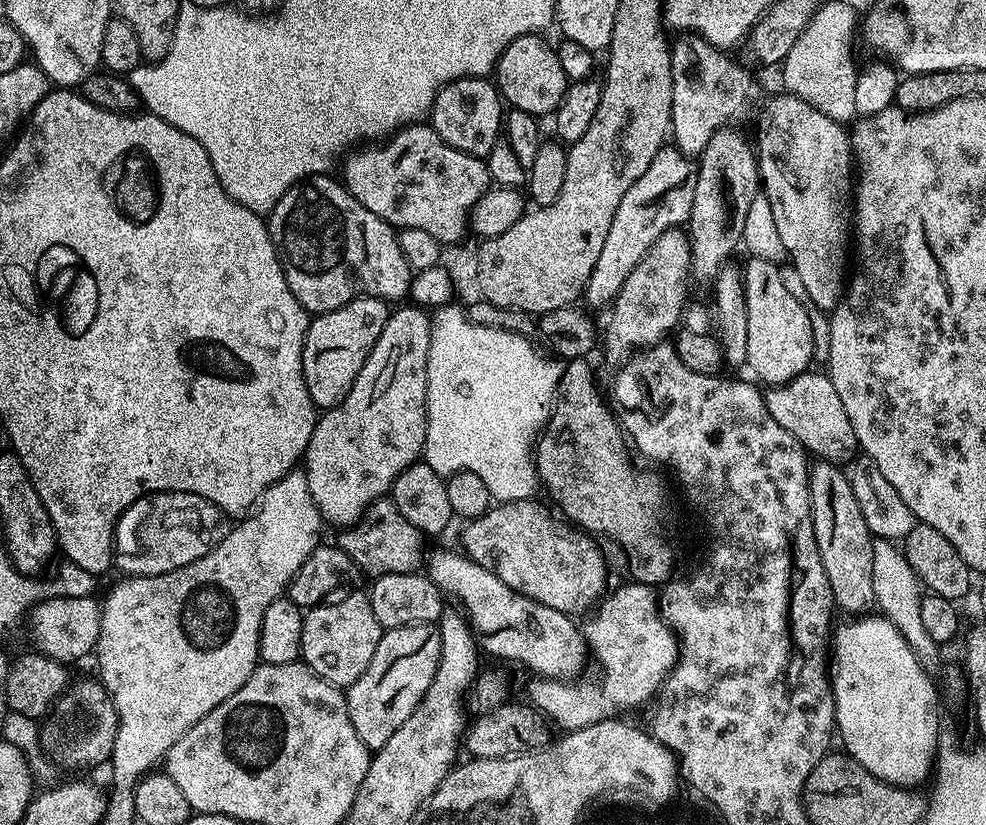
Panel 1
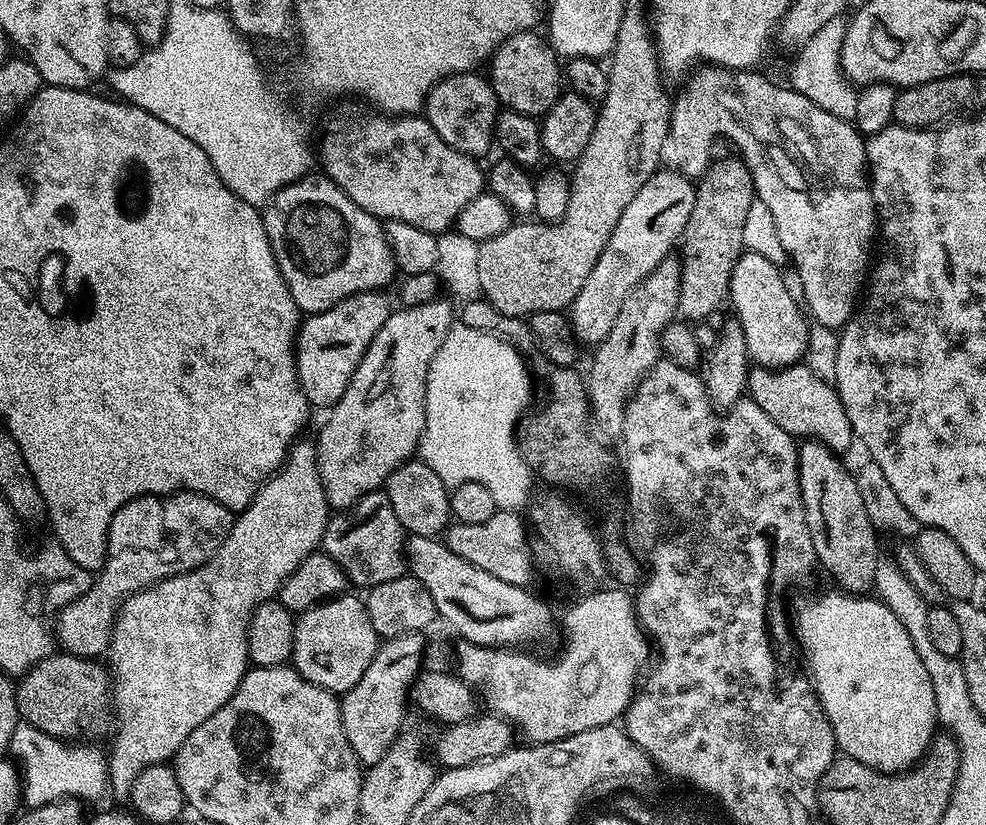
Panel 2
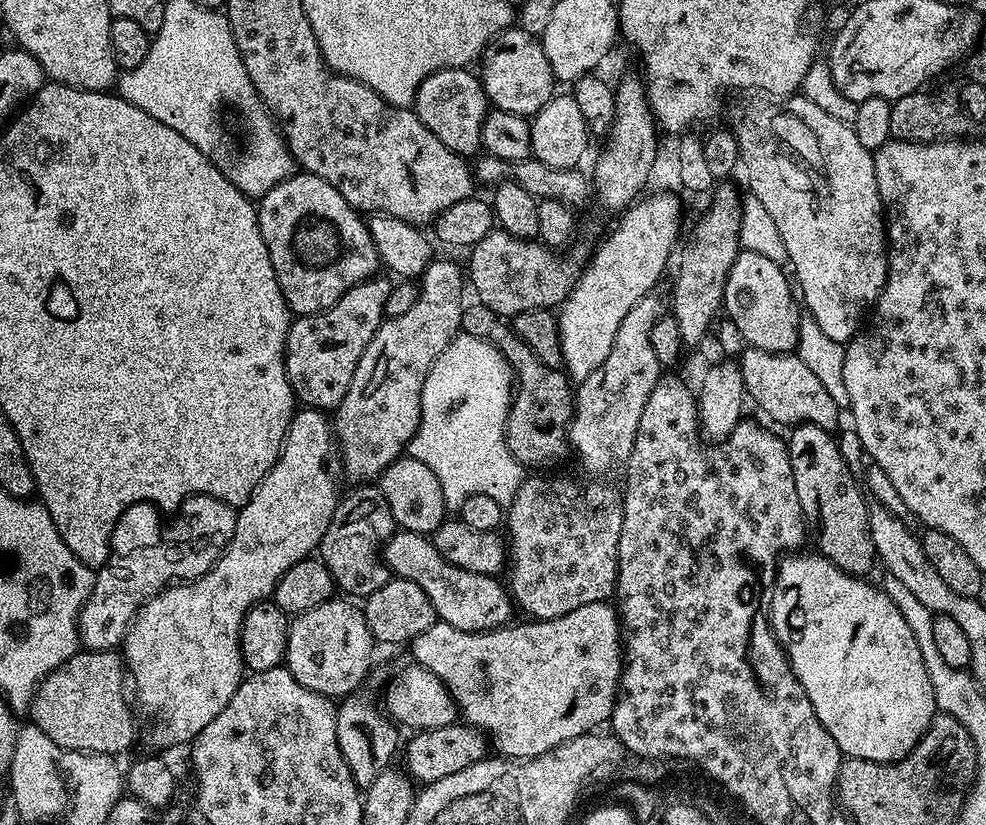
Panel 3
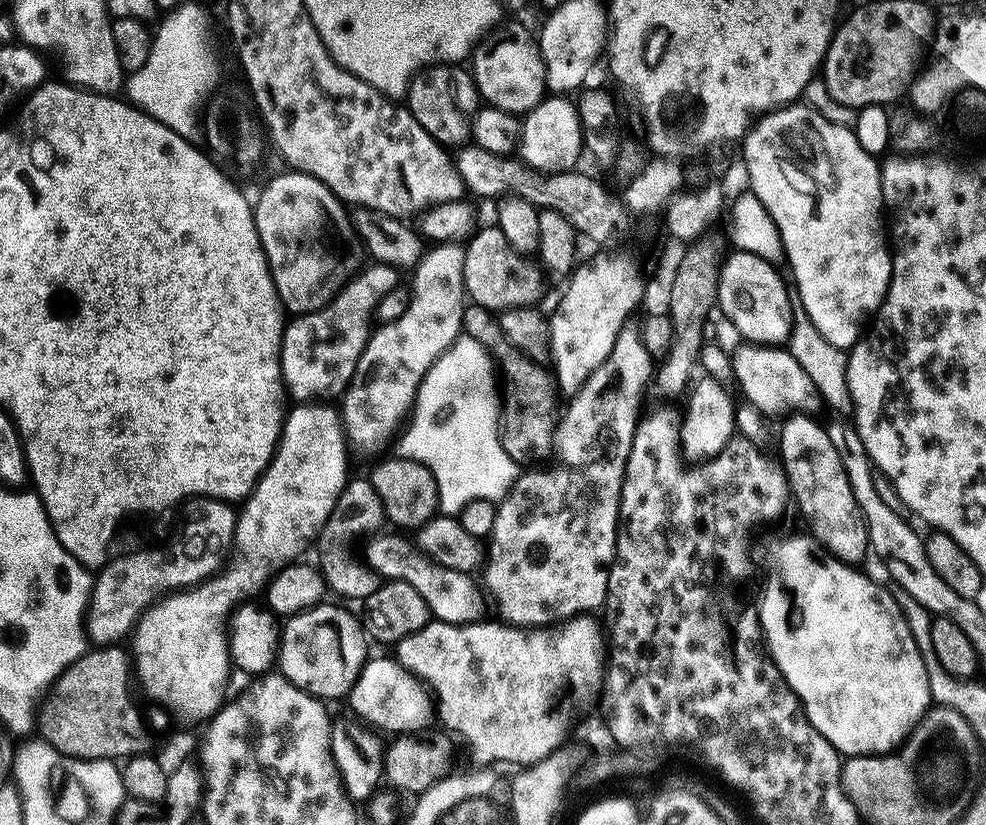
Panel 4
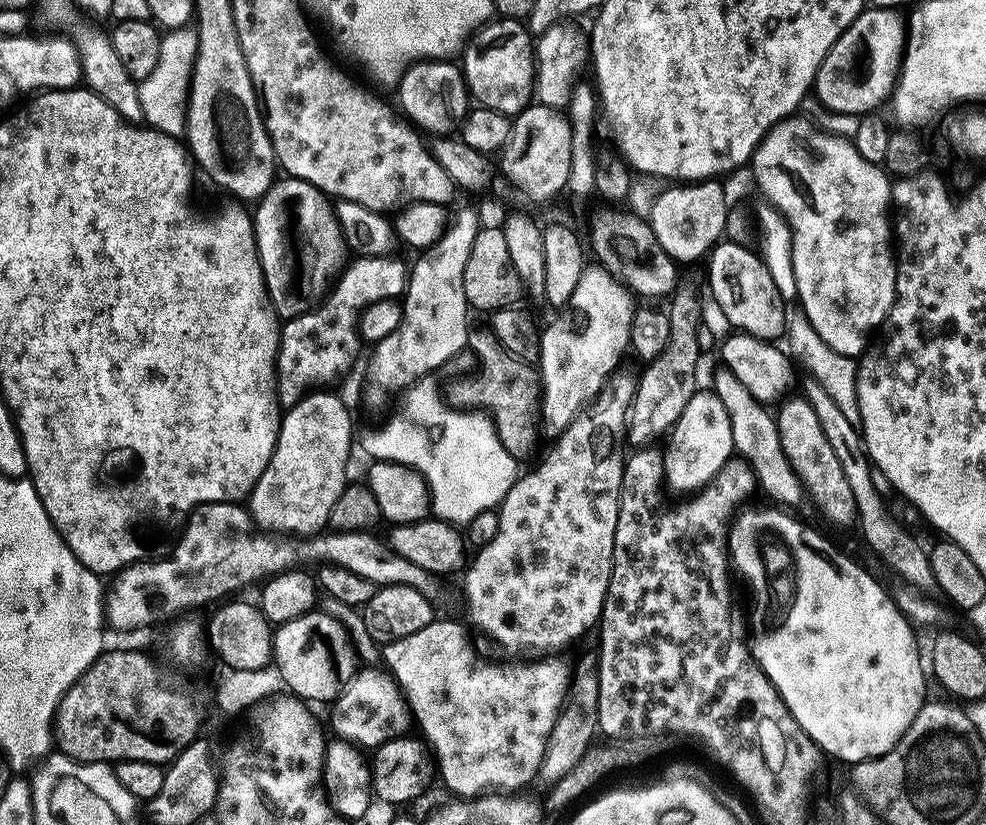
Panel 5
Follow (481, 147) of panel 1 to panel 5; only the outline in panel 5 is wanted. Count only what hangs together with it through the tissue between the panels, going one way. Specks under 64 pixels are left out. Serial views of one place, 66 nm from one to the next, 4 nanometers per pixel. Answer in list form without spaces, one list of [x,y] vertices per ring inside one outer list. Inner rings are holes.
[[[421,62],[412,65],[405,70],[398,91],[401,108],[399,111],[417,129],[425,133],[437,132],[435,135],[440,138],[455,133],[470,111],[470,93],[464,82],[464,73],[457,65],[455,68],[452,62]]]

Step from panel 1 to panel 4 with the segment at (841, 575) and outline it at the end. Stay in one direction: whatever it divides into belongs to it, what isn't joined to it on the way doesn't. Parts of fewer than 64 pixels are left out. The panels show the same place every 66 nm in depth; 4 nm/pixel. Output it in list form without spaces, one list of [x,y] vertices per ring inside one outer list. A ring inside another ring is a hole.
[[[792,414],[783,421],[780,428],[780,458],[784,474],[790,487],[791,495],[800,503],[800,512],[808,519],[811,535],[822,547],[827,548],[833,556],[843,560],[845,564],[859,565],[864,555],[869,555],[868,527],[864,521],[862,510],[854,498],[854,490],[850,490],[850,478],[842,466],[842,458],[838,458],[838,450],[834,450],[834,442],[830,442],[827,427],[823,423],[804,416],[808,414]]]

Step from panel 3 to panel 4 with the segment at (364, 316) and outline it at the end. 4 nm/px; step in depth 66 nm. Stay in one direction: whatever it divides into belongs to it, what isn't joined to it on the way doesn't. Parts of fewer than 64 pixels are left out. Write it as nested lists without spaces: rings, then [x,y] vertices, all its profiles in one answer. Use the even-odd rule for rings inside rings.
[[[375,262],[369,265],[369,268],[362,269],[360,273],[357,271],[325,308],[297,315],[287,321],[284,341],[280,344],[280,374],[287,395],[291,399],[293,396],[293,401],[312,402],[317,398],[332,398],[328,396],[336,395],[339,397],[353,383],[360,355],[364,353],[364,348],[368,344],[368,326],[371,323],[373,325],[378,302],[382,302],[382,298],[386,298],[386,294],[390,294],[390,290],[394,290],[401,283],[401,273],[390,265]]]

